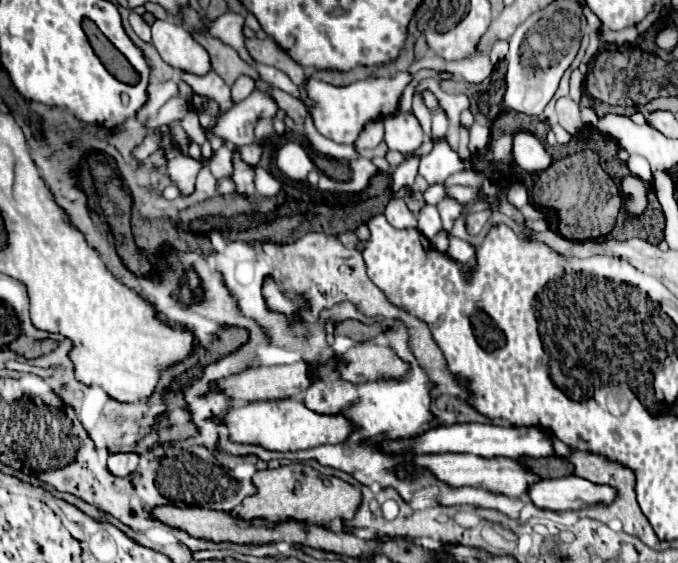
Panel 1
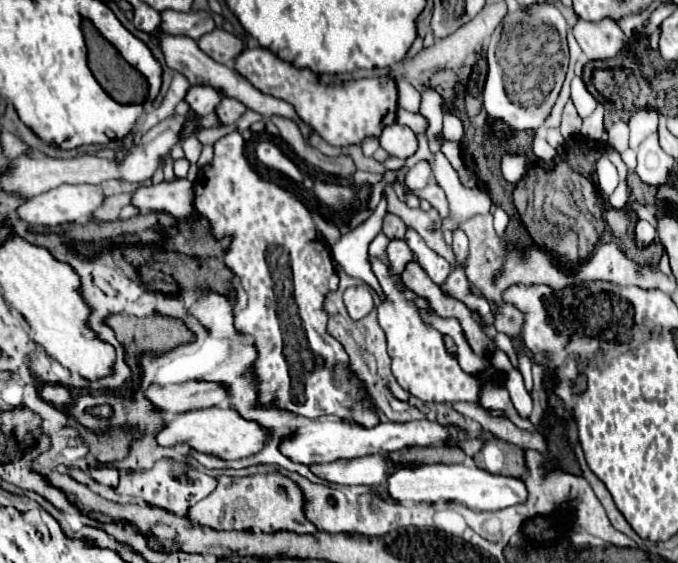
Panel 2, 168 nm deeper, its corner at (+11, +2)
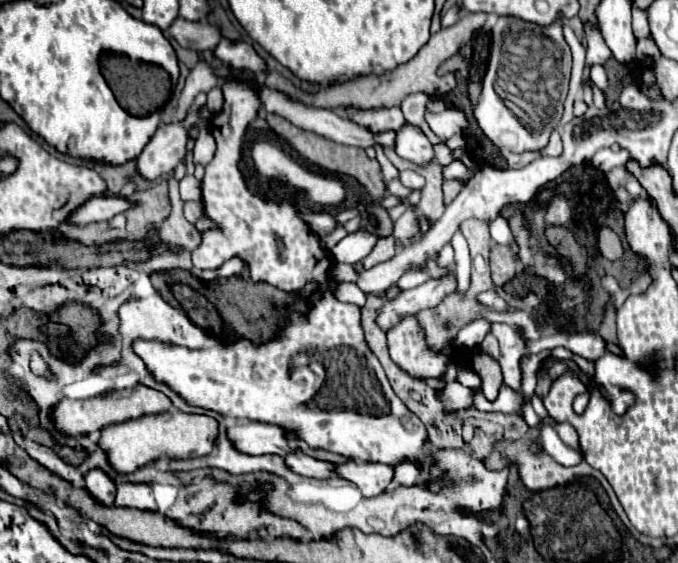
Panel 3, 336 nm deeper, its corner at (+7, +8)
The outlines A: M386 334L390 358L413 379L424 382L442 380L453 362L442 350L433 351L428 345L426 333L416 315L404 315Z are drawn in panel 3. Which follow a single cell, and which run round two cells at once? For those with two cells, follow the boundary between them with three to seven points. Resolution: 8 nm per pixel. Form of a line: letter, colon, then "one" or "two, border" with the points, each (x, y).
A: one

